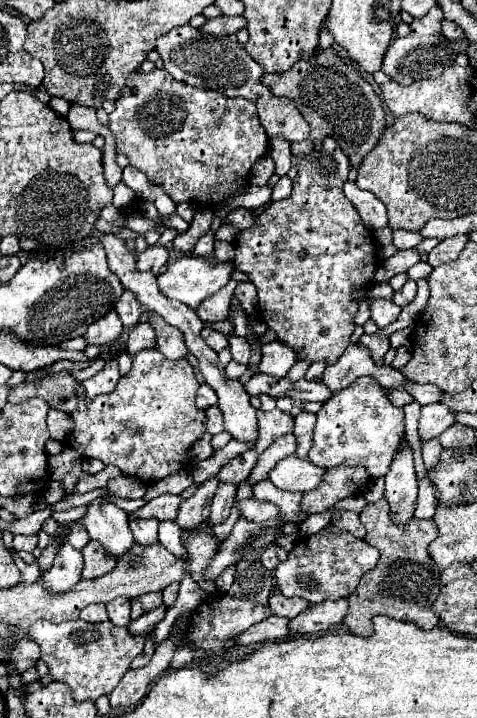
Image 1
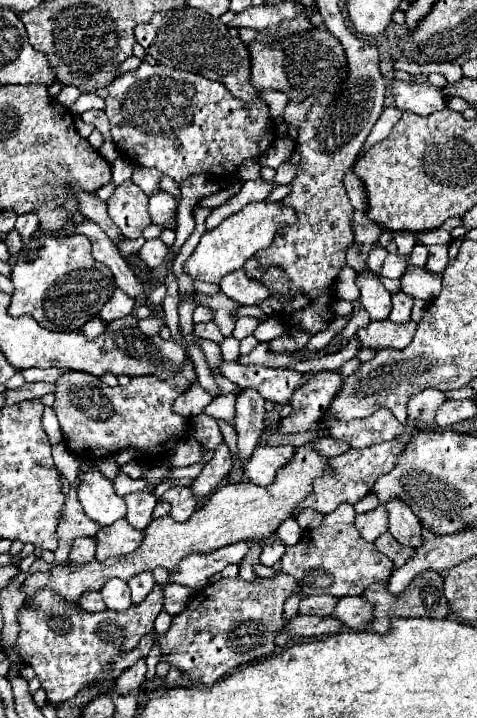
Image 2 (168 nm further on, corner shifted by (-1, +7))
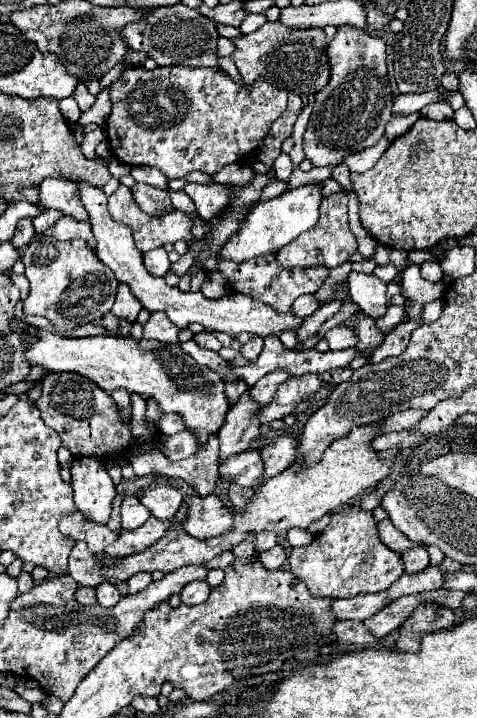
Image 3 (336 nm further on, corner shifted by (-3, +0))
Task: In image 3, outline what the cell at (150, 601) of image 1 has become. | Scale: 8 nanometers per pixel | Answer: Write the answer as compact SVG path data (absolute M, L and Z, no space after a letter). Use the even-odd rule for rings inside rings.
M138 572L138 574L134 574L134 576L128 580L130 594L138 594L138 592L144 590L150 582L152 582L152 576L150 576L148 572Z

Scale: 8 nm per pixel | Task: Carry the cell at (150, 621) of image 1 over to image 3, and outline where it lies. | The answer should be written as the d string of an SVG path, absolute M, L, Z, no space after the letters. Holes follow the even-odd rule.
M194 580L190 584L186 584L186 588L182 588L180 592L180 598L184 604L202 604L208 594L210 594L210 584L204 582L204 580Z

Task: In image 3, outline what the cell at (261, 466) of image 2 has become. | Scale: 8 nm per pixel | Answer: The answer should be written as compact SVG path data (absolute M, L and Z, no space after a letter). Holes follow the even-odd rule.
M246 450L238 456L228 456L226 460L220 460L218 470L222 480L250 488L256 480L260 480L264 472L264 462L256 450Z

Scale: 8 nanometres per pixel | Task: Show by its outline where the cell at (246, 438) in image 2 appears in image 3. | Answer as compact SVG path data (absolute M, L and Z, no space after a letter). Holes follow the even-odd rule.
M286 368L274 370L274 372L266 374L262 380L258 380L258 382L250 388L250 396L252 396L256 402L260 402L262 406L266 406L266 404L272 400L278 384L286 382L288 378L290 378L290 372L288 372Z

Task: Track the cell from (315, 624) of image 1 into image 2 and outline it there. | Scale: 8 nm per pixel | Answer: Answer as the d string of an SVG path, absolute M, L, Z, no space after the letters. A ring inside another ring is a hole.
M346 595L338 599L332 617L336 617L346 629L360 631L366 623L372 621L372 605L362 597Z

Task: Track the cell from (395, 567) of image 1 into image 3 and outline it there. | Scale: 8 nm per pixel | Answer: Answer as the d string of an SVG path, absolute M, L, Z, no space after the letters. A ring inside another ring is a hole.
M422 604L414 616L410 616L400 626L400 636L396 648L400 652L418 652L420 638L430 632L446 630L454 626L454 612L438 604Z

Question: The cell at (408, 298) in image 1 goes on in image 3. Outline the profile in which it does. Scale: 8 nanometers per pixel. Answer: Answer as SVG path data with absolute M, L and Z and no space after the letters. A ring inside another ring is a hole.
M410 320L410 322L402 322L398 324L394 330L390 330L386 334L386 340L382 342L380 348L376 348L370 356L370 362L378 364L386 358L392 358L392 356L400 356L406 346L408 346L408 340L410 340L410 334L420 326L420 320Z

